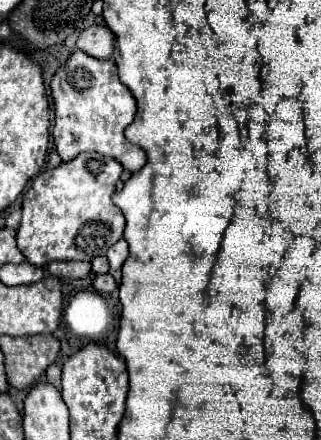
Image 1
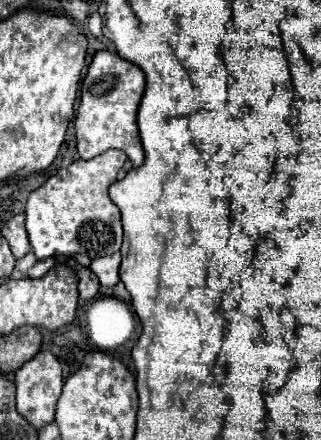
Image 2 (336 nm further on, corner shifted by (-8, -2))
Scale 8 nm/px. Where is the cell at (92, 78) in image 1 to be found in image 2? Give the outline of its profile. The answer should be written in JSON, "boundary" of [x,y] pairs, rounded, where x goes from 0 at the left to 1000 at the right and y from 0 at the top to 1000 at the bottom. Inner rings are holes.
{"boundary":[[[305,116],[274,152],[255,189],[255,225],[231,270],[243,348],[255,361],[287,361],[336,339],[380,339],[417,380],[449,370],[449,339],[430,302],[430,239],[455,202],[455,170],[417,143],[380,134],[368,120]]]}

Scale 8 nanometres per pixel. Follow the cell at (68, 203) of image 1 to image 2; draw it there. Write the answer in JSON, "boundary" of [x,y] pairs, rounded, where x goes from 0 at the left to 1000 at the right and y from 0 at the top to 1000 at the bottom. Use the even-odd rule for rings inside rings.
{"boundary":[[[343,339],[280,366],[237,361],[224,375],[187,384],[131,425],[87,443],[81,525],[112,589],[168,580],[231,584],[243,575],[299,589],[374,570],[374,480],[343,457],[336,425],[361,411],[361,398],[380,384],[386,366],[393,348],[374,339]]]}

